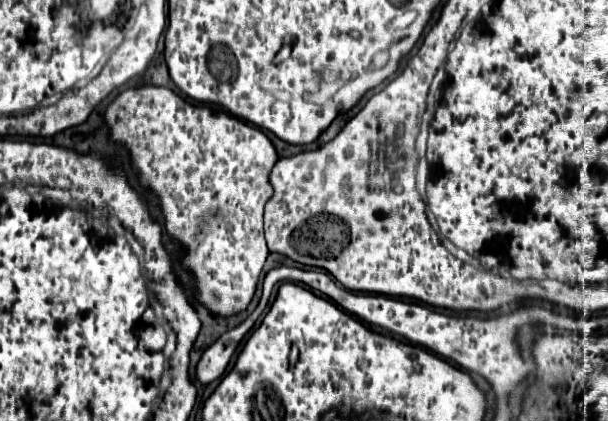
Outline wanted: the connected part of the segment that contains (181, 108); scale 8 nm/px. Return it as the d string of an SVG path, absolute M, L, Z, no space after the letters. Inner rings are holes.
M156 85L122 91L106 107L104 119L110 127L112 143L126 145L138 183L160 199L166 233L172 241L182 245L184 257L180 263L194 275L196 301L216 317L242 313L254 297L260 271L268 257L262 213L266 201L274 193L268 177L278 161L278 153L272 141L258 127L252 127L226 111L192 105L172 89Z

